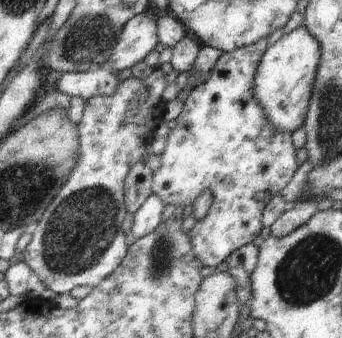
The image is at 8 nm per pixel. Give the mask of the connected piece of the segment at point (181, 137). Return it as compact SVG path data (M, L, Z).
M262 38L250 46L223 52L210 78L188 94L182 113L176 118L176 128L168 134L166 150L160 154L161 166L152 174L152 194L156 194L164 206L185 208L192 205L202 192L214 195L215 205L208 216L189 231L192 254L206 267L217 267L234 250L251 244L260 235L264 209L275 195L281 194L288 186L298 169L292 134L272 130L266 118L268 114L264 114L260 102L252 96L256 70L267 48L268 38Z

